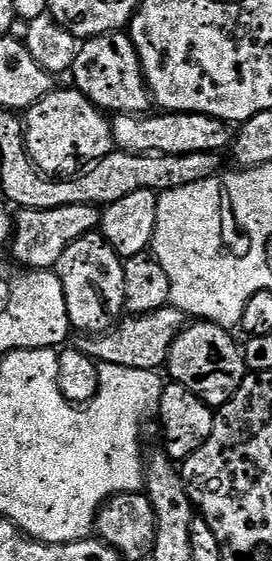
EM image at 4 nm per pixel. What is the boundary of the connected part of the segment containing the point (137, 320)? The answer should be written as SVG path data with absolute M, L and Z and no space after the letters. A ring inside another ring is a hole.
M170 303L164 305L159 311L126 316L109 332L86 336L82 340L85 342L80 342L79 348L102 365L115 363L115 367L135 367L157 371L168 362L169 349L175 343L177 336L185 330L186 324L185 310L178 309L176 305Z

